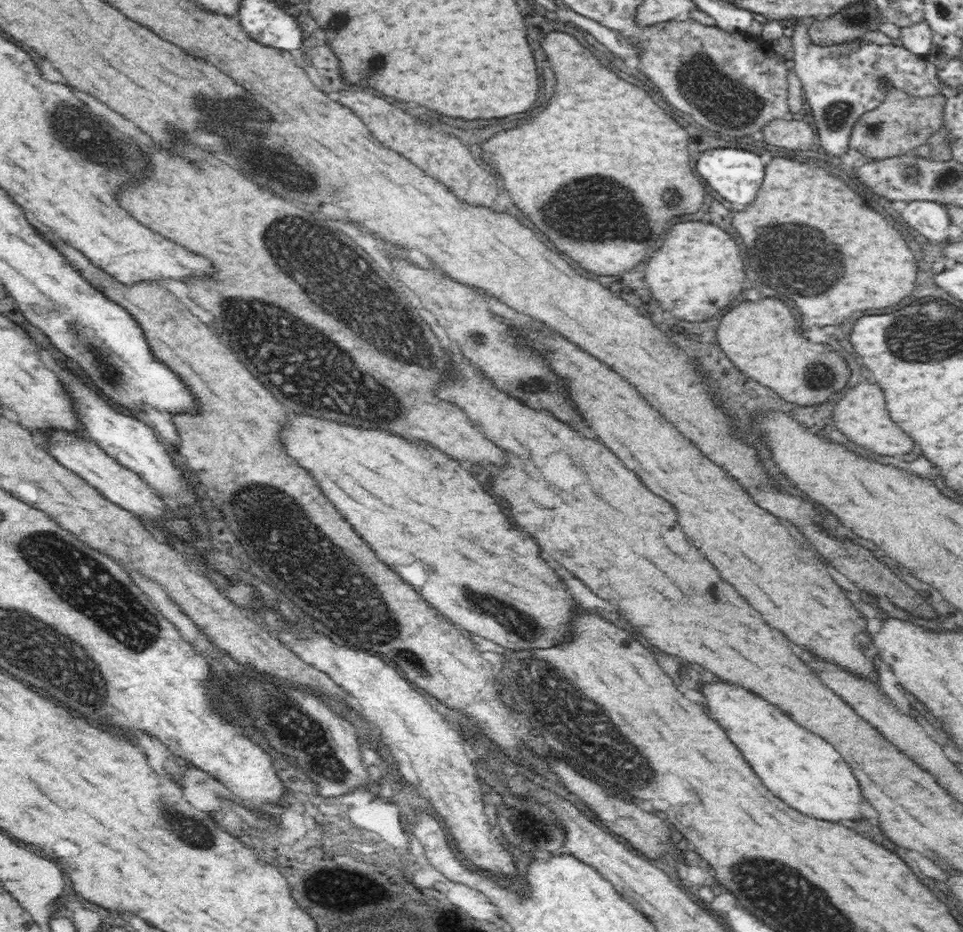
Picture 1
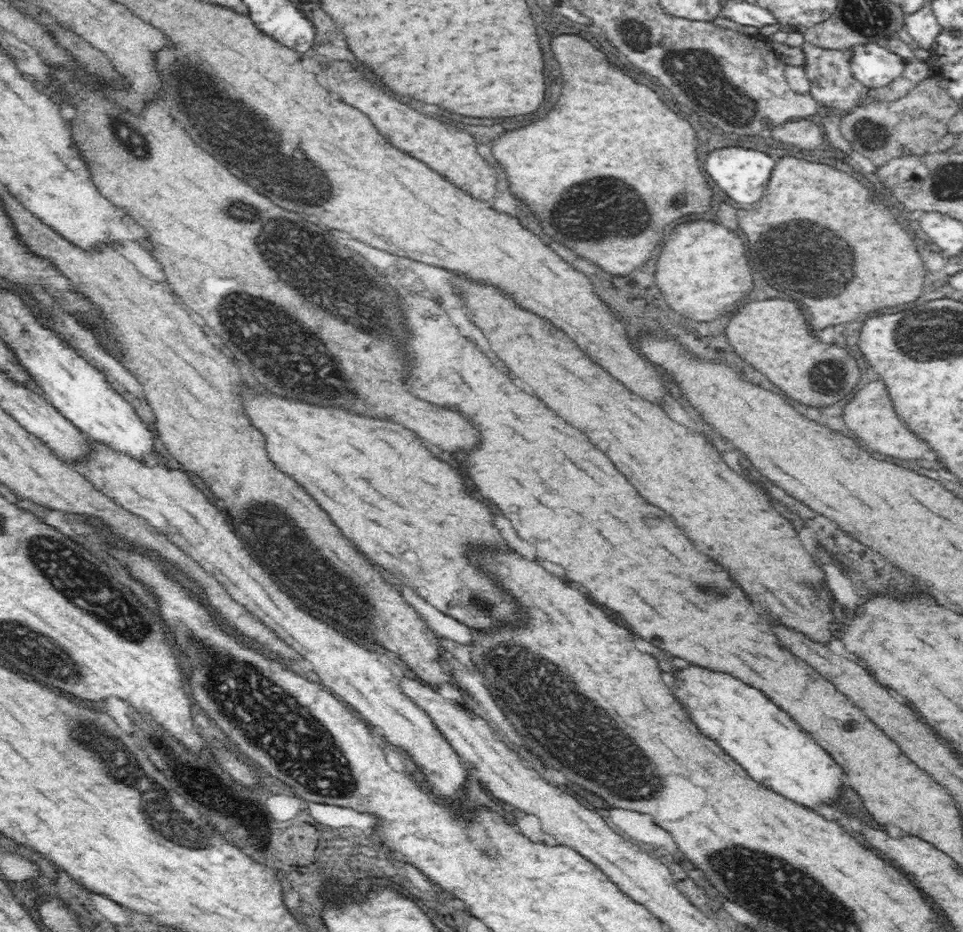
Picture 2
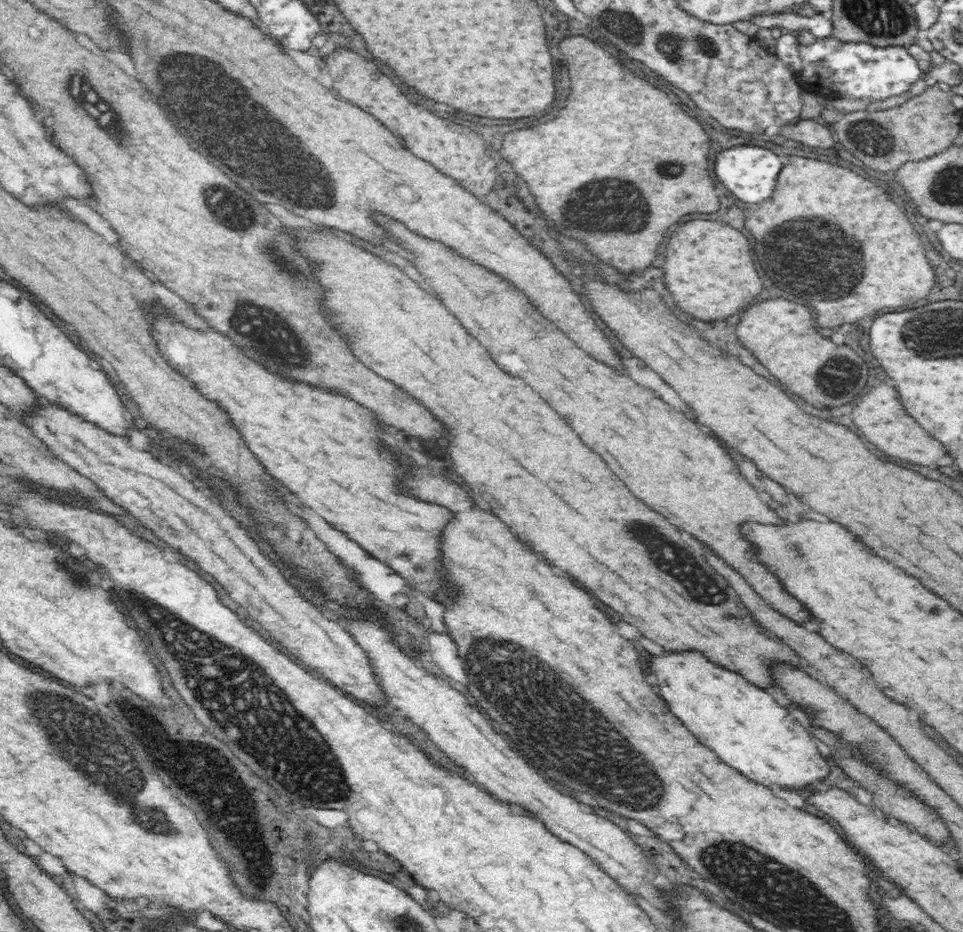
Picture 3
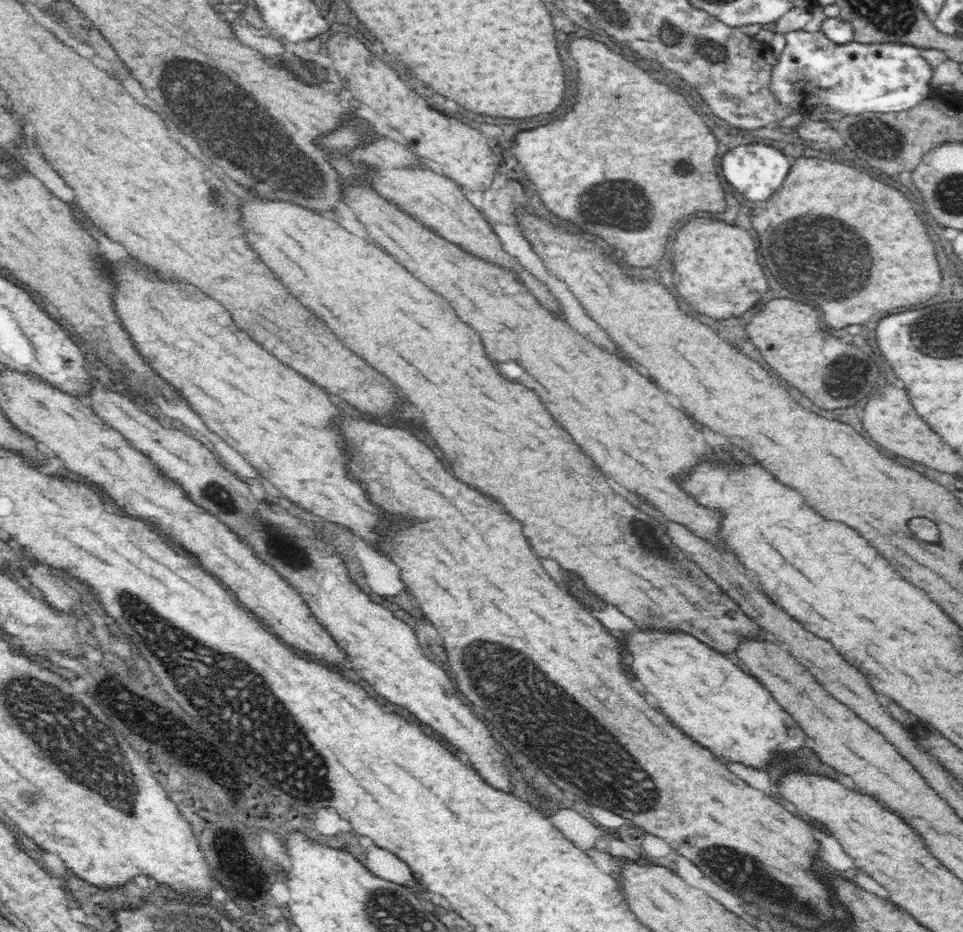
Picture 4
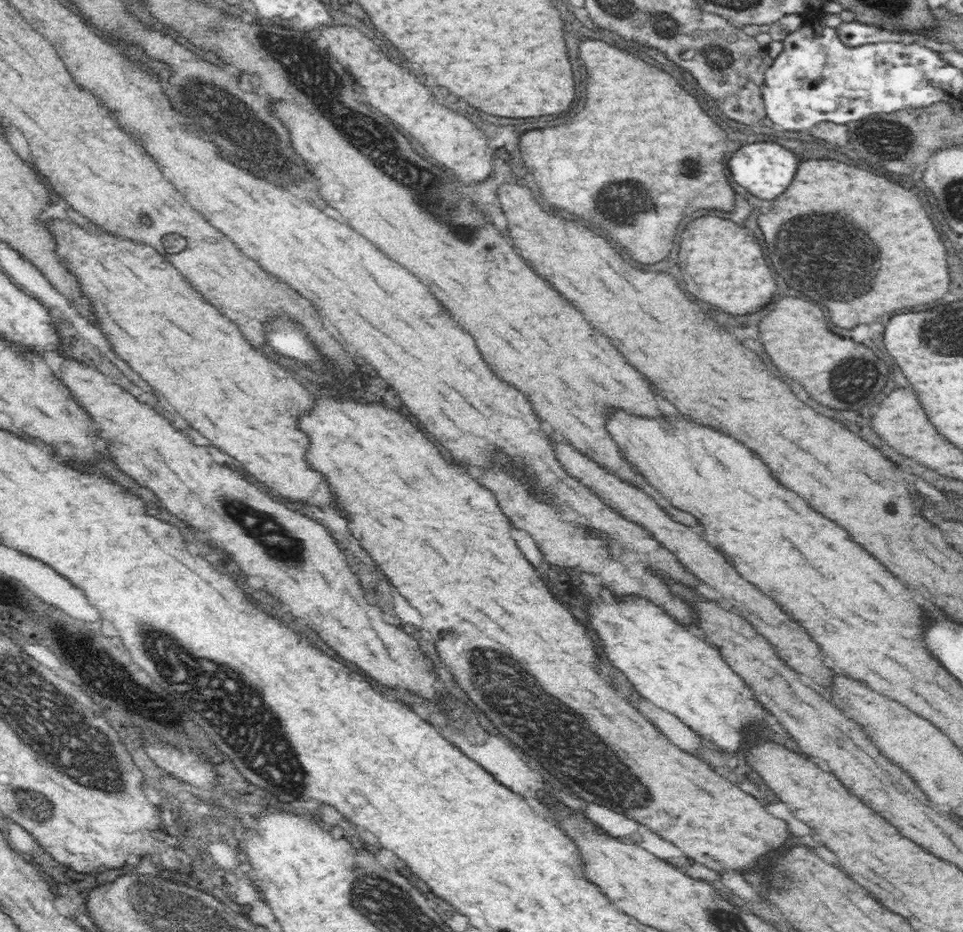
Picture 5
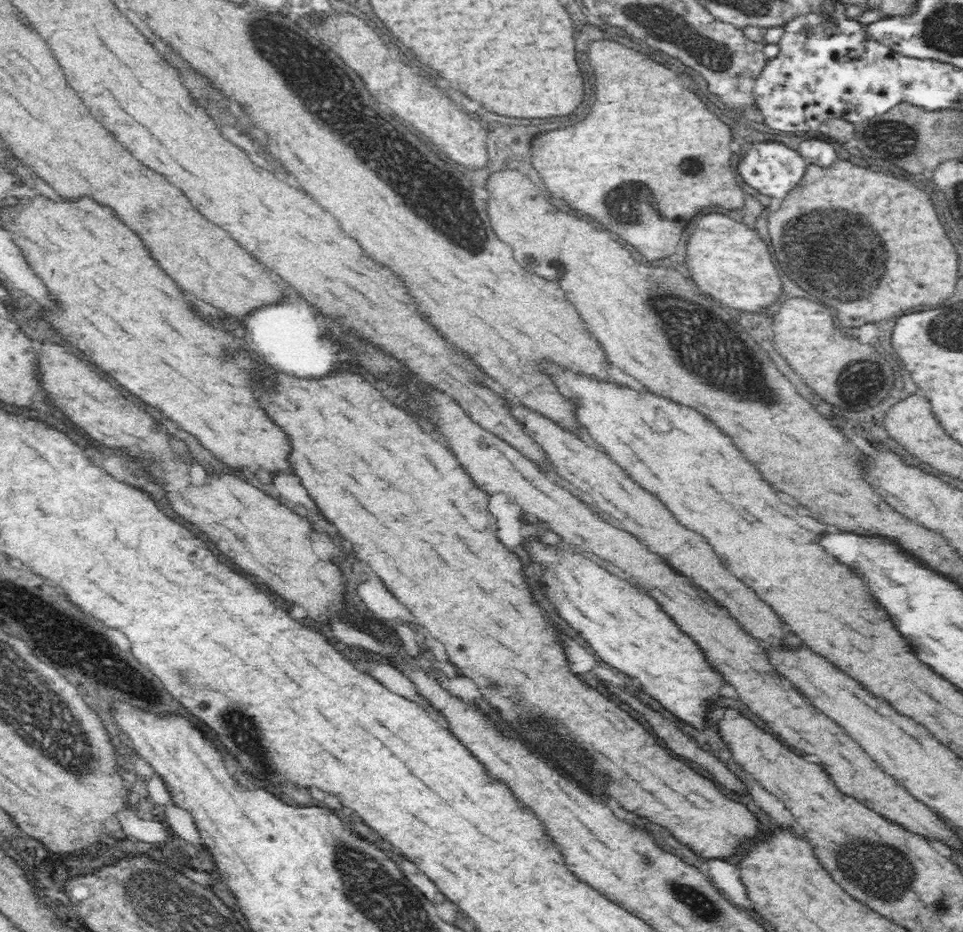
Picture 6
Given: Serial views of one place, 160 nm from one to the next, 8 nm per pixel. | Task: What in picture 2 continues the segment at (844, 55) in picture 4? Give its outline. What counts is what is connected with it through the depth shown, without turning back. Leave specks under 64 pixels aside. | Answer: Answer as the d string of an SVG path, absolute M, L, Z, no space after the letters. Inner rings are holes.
M879 43L857 44L852 47L847 66L864 88L884 88L899 80L908 61Z

